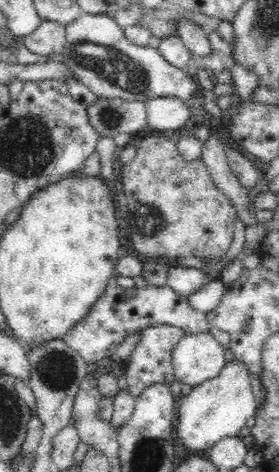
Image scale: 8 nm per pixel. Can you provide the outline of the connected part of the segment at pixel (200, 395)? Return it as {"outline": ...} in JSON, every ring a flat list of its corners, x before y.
{"outline":[[237,359,226,361,224,367,219,373,207,381,200,383,193,388,187,396,183,396,181,405,179,405,179,413,177,413,177,437,185,443,185,447,189,452,201,452,207,454,211,446,220,439,225,437,237,436,241,429,246,427,246,422,251,416,256,416,259,406,253,398,253,387,251,380,255,377,249,367]]}

